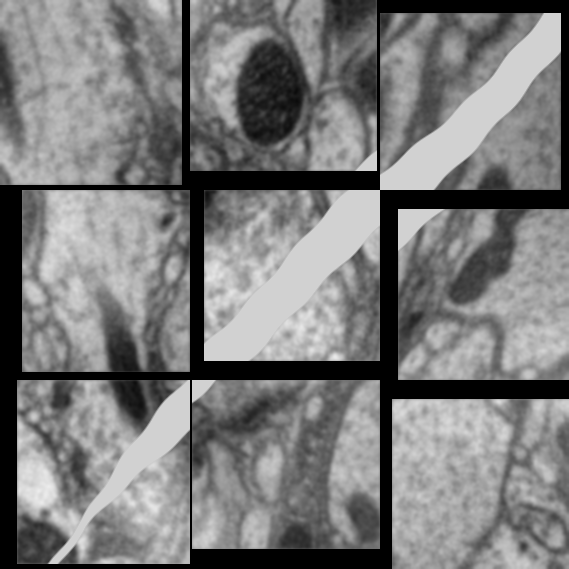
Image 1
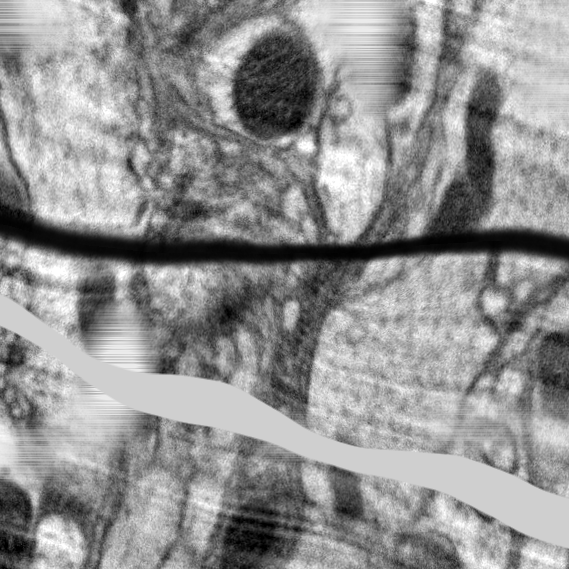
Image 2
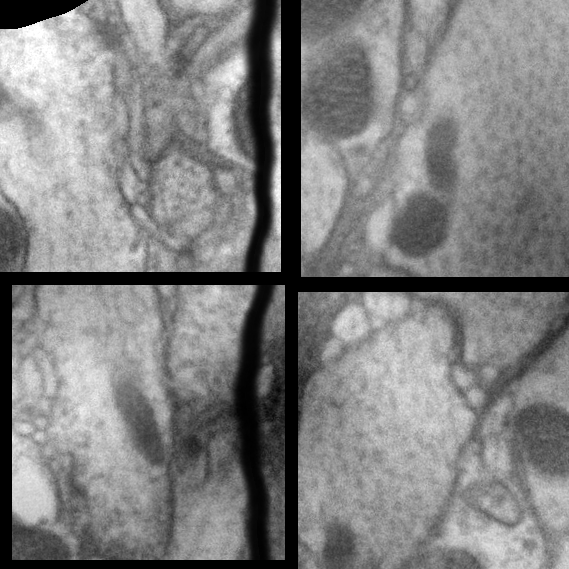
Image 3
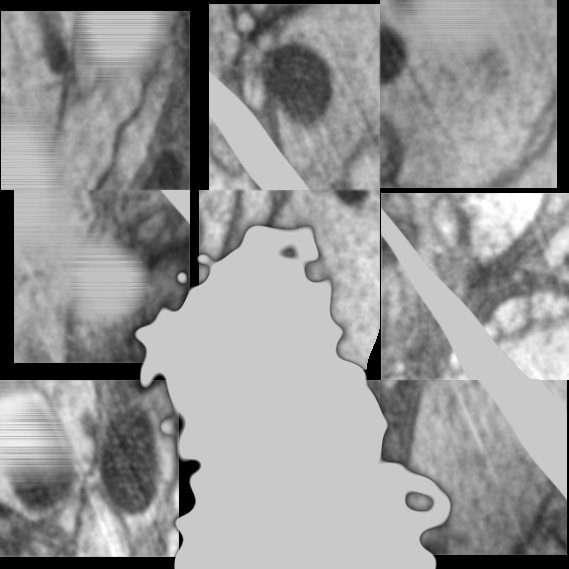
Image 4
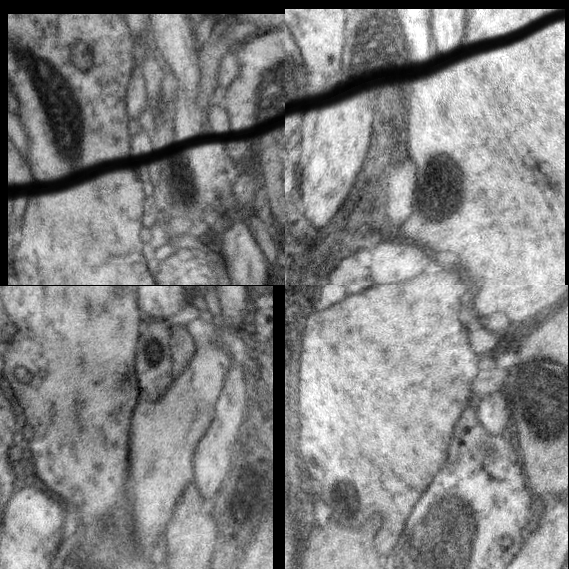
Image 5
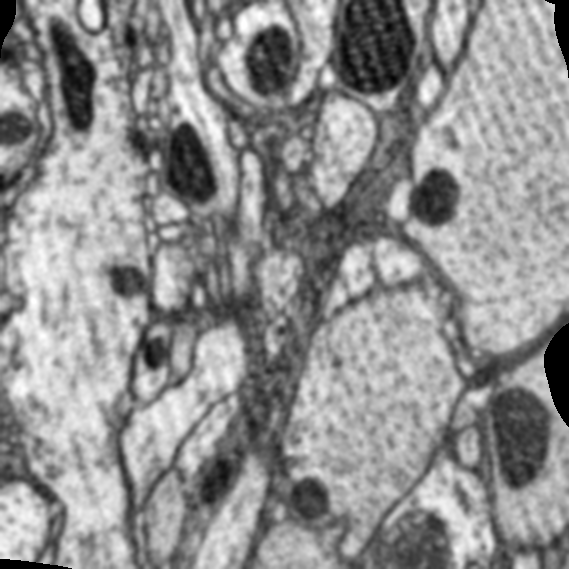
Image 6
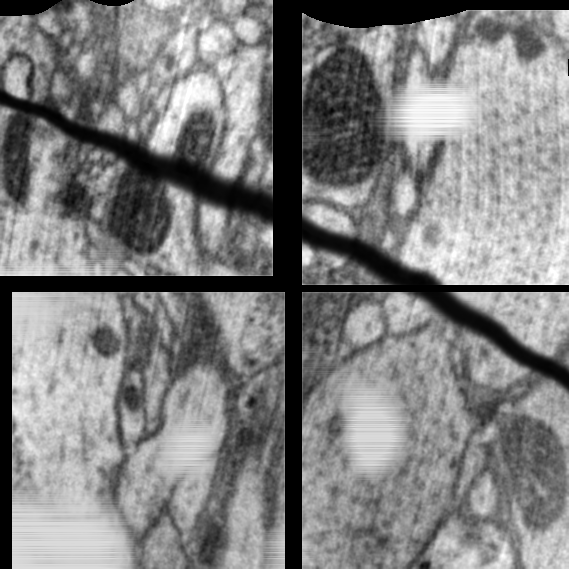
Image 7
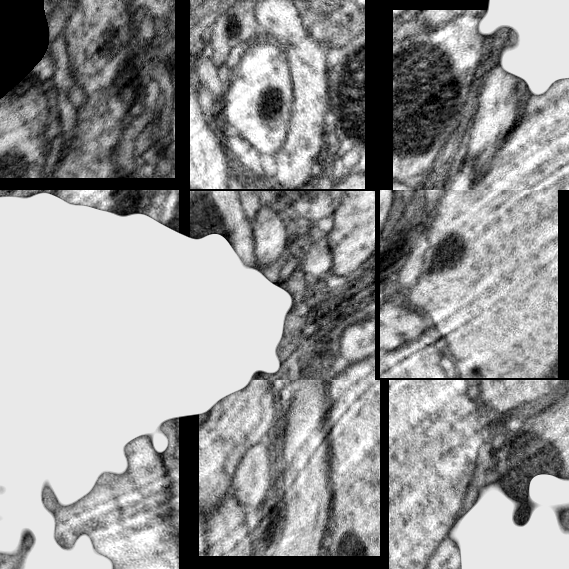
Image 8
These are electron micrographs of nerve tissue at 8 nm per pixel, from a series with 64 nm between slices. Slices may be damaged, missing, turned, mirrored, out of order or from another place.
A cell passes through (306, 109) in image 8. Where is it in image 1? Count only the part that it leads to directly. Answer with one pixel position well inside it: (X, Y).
(305, 25)

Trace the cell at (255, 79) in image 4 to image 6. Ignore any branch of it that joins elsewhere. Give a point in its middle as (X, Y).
(467, 446)

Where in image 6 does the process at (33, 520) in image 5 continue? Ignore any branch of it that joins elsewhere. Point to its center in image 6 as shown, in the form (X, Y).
(15, 528)

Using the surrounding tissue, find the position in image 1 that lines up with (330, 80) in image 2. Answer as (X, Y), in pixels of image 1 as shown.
(314, 93)

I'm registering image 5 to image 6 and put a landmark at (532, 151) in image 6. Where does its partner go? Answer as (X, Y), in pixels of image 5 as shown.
(528, 118)

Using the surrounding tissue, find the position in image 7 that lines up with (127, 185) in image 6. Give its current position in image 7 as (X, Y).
(70, 246)

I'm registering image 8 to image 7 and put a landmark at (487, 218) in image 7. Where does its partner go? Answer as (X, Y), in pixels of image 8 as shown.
(545, 179)

